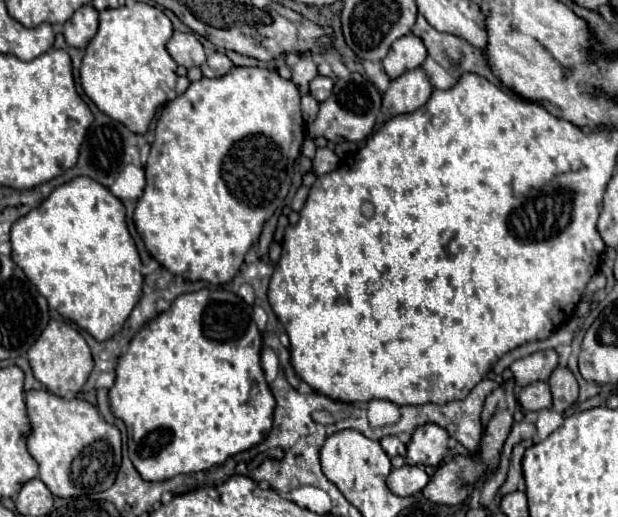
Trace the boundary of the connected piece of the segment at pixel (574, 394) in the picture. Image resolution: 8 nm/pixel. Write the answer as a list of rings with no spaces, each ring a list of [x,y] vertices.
[[[558,365],[550,375],[550,389],[552,389],[552,409],[562,413],[578,399],[578,383],[574,373],[566,365]]]

